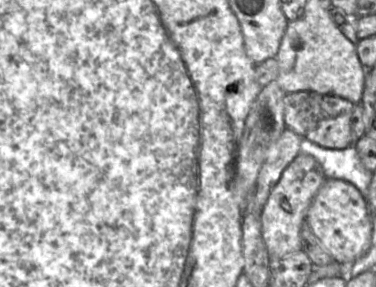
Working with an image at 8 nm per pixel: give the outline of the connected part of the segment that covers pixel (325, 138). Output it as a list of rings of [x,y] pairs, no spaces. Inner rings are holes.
[[[298,91],[285,95],[284,106],[286,127],[300,137],[327,149],[345,149],[353,145],[350,120],[354,104],[350,101],[334,95]]]

